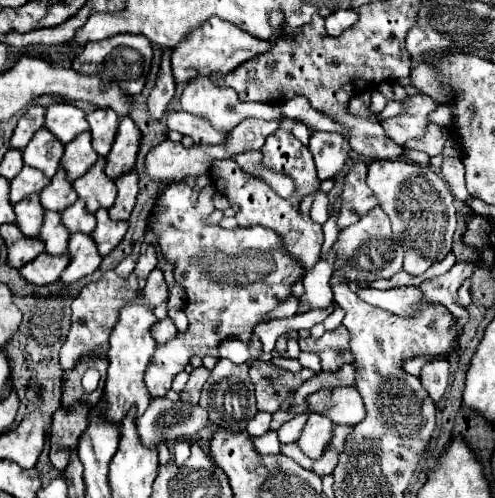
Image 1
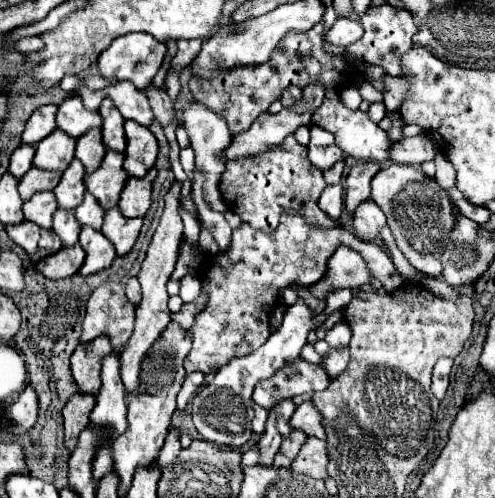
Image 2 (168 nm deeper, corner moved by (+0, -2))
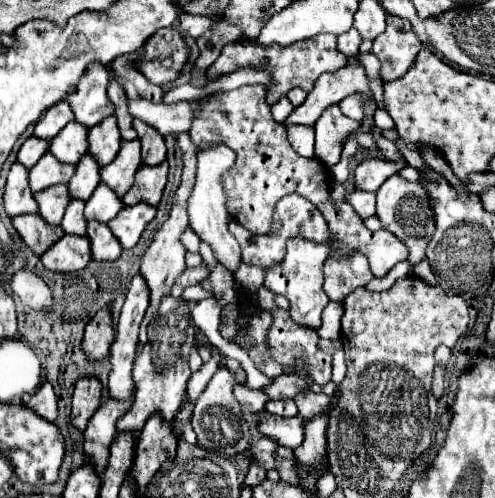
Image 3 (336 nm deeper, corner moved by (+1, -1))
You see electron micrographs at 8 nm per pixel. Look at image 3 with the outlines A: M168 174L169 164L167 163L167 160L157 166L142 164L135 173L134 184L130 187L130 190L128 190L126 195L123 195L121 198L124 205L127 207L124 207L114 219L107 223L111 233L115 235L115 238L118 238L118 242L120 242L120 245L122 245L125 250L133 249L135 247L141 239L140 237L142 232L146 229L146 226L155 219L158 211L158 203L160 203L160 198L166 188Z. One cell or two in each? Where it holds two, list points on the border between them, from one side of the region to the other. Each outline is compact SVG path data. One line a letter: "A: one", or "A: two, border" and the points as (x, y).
A: two, border (127, 206), (145, 201), (150, 202), (156, 207)

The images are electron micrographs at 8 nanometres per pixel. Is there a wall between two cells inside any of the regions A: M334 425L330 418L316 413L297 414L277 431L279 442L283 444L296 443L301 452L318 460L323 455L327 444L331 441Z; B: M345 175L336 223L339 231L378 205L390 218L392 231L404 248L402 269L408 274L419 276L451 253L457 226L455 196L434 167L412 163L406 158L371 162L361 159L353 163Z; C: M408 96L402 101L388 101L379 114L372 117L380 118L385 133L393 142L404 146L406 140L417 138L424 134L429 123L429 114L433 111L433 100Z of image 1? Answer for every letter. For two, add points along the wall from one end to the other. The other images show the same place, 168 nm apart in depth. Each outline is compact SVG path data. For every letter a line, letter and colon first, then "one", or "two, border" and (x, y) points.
A: two, border (308, 413), (302, 428), (296, 443)
B: two, border (369, 162), (365, 180), (376, 197), (378, 205)
C: two, border (406, 99), (401, 109), (395, 115), (381, 122)

